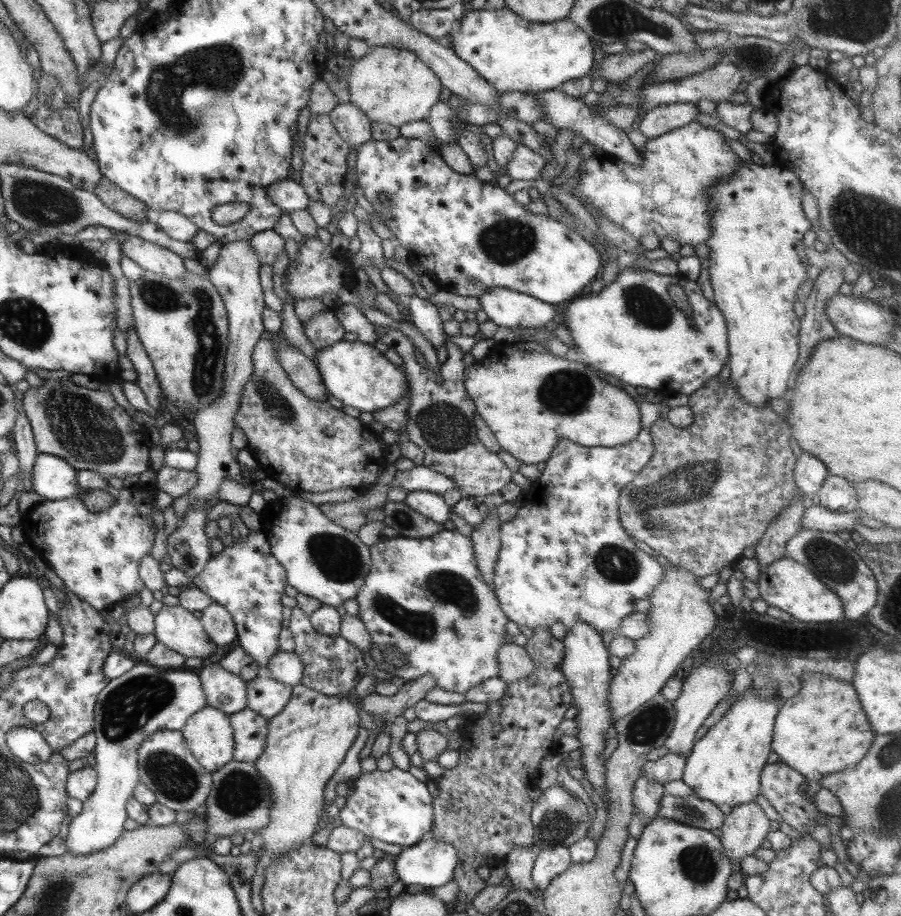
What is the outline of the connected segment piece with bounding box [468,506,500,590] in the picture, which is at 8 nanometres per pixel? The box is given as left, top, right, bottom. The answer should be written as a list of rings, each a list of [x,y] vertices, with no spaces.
[[[489,506],[487,516],[481,520],[481,524],[473,526],[473,530],[468,536],[469,540],[473,542],[477,570],[481,572],[480,578],[487,587],[491,587],[491,590],[493,590],[493,566],[495,566],[497,552],[500,548],[499,526],[496,507]]]

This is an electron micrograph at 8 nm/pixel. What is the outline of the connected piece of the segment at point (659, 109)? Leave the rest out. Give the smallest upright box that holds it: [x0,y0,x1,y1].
[639,103,698,139]

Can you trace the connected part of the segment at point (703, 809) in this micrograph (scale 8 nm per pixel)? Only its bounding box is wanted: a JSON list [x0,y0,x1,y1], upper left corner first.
[655,792,724,831]

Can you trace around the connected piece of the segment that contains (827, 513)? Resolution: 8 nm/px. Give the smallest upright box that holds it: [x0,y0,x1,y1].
[801,505,859,533]

